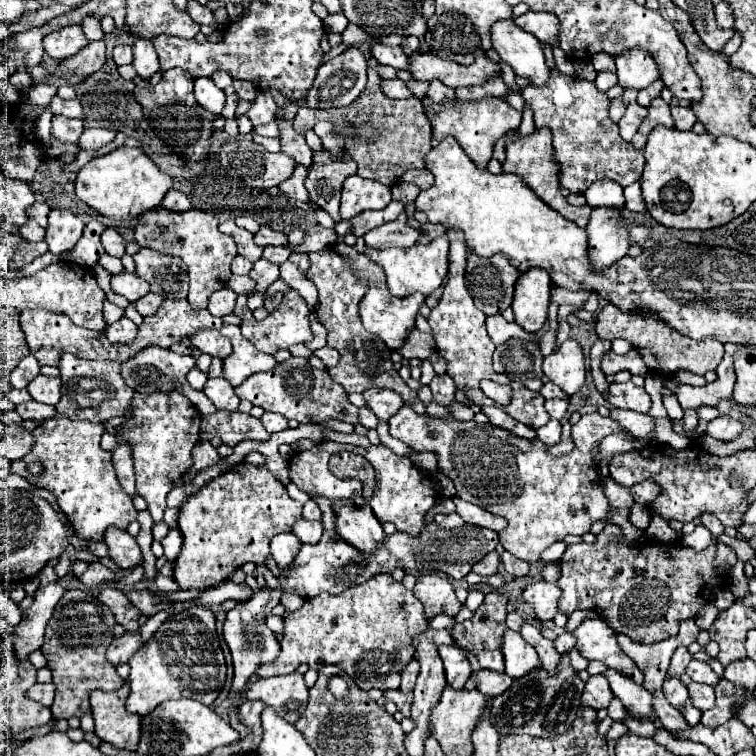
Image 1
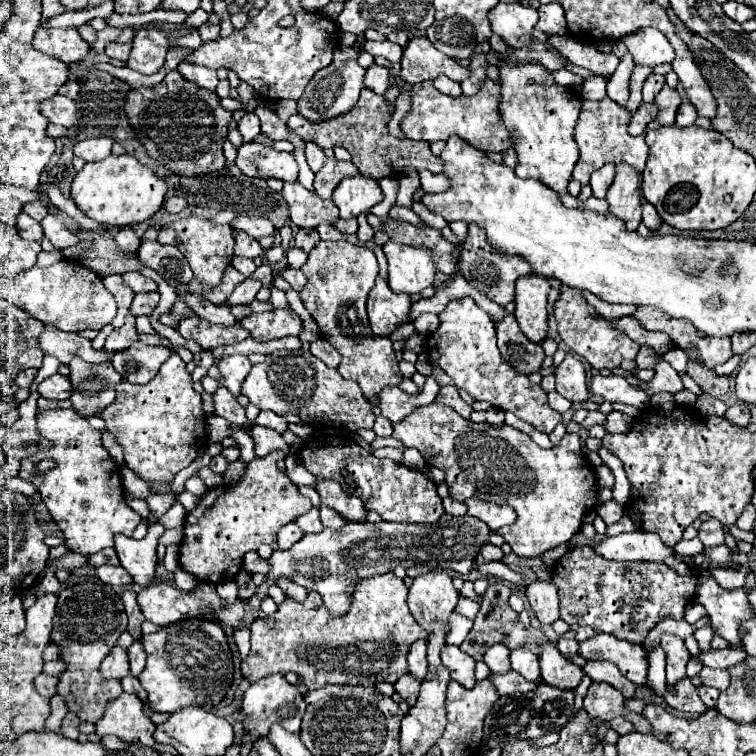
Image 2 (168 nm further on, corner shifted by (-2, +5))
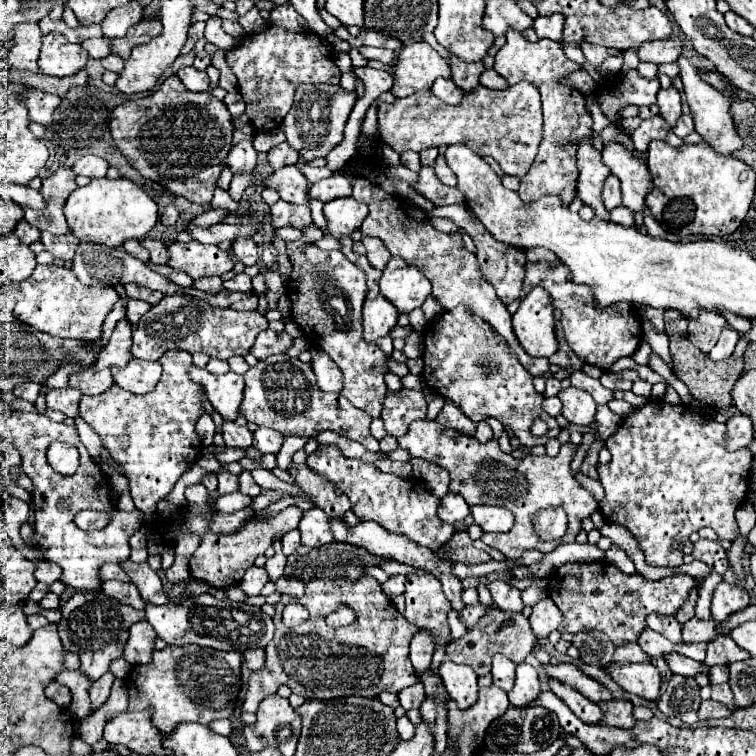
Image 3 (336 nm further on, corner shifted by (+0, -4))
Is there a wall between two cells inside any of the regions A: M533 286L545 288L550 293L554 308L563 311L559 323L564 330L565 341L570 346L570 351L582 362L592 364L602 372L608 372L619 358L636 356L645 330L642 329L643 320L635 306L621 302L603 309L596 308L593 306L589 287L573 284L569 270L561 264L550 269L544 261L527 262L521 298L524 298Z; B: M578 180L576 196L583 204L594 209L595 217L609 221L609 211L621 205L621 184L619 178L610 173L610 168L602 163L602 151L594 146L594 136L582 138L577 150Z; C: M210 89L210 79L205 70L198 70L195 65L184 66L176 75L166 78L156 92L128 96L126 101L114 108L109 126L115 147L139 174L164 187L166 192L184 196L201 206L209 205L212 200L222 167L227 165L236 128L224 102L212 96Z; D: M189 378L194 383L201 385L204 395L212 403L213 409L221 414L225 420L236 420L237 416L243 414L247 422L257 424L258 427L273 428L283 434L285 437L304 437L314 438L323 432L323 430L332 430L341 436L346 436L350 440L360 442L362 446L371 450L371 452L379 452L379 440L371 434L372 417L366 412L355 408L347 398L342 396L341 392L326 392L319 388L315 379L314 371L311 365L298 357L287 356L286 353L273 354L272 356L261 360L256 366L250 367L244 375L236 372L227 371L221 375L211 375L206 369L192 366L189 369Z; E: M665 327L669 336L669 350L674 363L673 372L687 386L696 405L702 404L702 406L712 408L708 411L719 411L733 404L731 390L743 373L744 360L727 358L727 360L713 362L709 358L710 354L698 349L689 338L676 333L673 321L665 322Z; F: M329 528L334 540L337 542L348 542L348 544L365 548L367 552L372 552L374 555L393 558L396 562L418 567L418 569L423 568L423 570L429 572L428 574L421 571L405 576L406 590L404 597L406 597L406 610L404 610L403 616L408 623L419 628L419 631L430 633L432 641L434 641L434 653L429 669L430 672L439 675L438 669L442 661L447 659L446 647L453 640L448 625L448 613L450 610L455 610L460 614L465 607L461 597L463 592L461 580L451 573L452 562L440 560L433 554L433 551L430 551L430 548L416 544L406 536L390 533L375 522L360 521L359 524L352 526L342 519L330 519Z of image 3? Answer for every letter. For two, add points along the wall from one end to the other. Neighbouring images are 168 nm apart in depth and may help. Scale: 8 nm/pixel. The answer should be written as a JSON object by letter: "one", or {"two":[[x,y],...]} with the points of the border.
{"A":"one","B":{"two":[[610,173],[603,180],[600,191],[601,201],[608,211]]},"C":{"two":[[175,75],[187,89],[191,91],[206,91],[208,93]]},"D":{"two":[[243,375],[244,386],[242,398],[238,406],[239,412]]},"E":"one","F":{"two":[[429,573],[440,582],[443,594],[453,609]]}}

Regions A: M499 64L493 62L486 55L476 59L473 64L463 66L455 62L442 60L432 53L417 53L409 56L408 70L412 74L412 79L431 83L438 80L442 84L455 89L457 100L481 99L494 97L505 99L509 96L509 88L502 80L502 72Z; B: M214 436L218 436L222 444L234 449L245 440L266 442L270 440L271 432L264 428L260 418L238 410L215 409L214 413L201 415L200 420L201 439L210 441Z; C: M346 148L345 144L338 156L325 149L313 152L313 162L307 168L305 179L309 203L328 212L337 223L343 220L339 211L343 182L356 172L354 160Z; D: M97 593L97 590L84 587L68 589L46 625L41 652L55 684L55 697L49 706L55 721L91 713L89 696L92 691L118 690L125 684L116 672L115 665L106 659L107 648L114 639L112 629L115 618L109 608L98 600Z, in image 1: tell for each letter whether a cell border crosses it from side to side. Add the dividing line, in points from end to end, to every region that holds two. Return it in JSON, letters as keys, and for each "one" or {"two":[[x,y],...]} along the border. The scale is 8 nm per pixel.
{"A":{"two":[[501,78],[493,76],[483,83],[458,86],[455,89]]},"B":"one","C":"one","D":"one"}

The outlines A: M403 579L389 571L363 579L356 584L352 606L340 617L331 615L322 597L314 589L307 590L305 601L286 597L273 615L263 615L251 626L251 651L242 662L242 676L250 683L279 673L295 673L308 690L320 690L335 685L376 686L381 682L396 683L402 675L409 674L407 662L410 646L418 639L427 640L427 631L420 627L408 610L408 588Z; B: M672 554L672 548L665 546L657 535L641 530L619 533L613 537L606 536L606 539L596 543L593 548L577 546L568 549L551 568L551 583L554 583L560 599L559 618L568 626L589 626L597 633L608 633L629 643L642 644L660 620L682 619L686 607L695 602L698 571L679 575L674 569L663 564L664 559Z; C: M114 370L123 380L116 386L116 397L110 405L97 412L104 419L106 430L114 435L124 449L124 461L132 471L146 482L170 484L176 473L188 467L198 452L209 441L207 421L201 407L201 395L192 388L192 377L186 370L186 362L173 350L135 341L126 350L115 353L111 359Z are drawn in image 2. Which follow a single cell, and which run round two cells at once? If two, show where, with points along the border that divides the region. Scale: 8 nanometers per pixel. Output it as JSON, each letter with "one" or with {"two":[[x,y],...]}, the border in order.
{"A":"one","B":{"two":[[593,548],[598,554],[609,559],[648,559],[662,563]]},"C":{"two":[[173,351],[149,381],[138,384],[123,380]]}}

